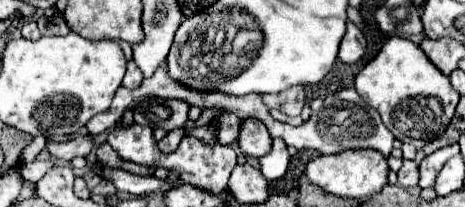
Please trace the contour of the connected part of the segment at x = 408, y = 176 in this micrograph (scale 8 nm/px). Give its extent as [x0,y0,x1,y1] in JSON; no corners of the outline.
[398,160,418,188]

